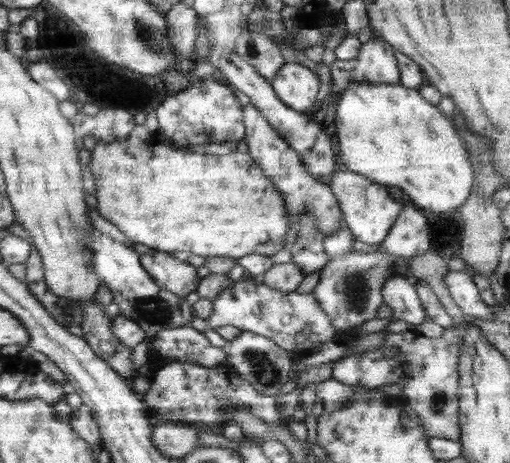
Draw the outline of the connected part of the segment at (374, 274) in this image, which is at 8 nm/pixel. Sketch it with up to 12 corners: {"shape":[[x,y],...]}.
{"shape":[[381,247],[327,260],[312,295],[336,341],[378,317],[396,274]]}

